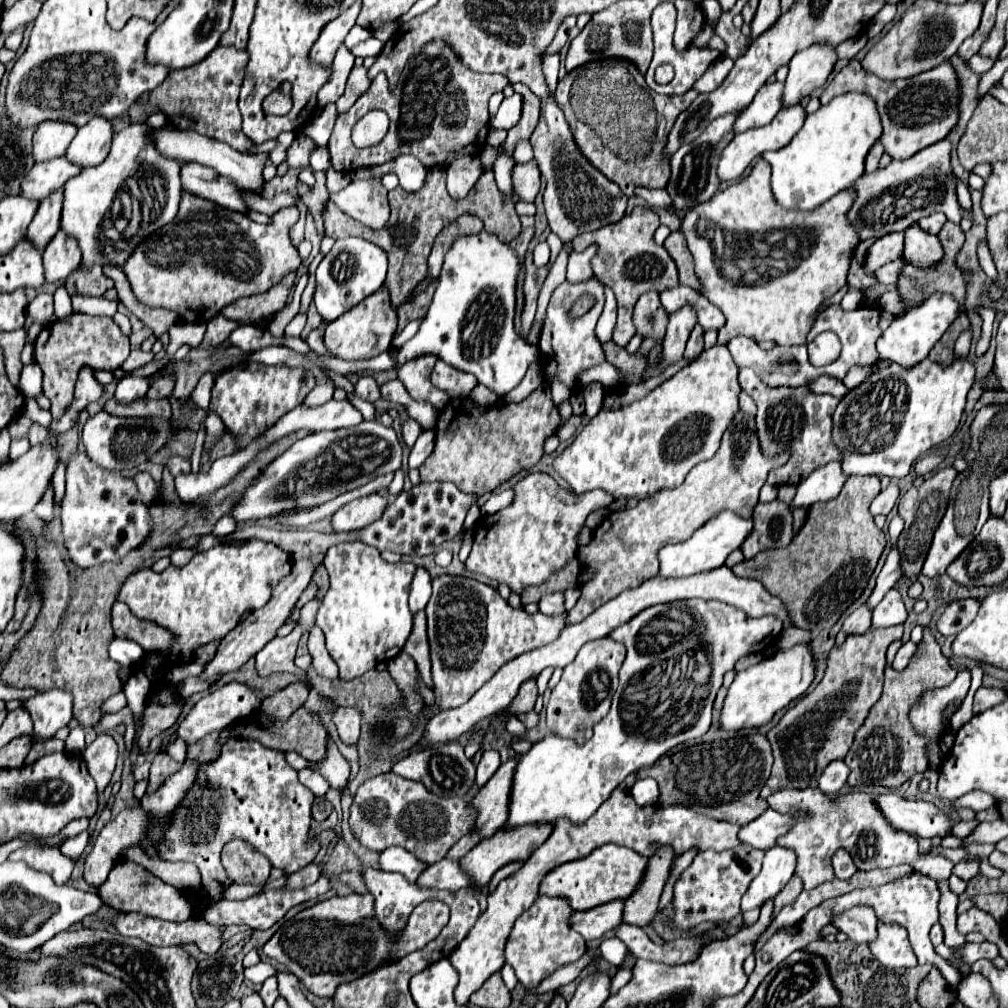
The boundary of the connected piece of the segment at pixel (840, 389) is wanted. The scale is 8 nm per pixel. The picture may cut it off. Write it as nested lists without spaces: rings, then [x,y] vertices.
[[[821,376],[821,378],[813,380],[813,382],[807,382],[807,388],[811,392],[815,392],[815,394],[825,394],[827,392],[827,394],[831,394],[835,398],[843,398],[849,392],[843,382],[839,382],[835,378],[829,378],[829,376]]]

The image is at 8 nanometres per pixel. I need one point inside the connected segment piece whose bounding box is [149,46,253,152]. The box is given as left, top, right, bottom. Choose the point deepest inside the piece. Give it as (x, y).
(203, 98)

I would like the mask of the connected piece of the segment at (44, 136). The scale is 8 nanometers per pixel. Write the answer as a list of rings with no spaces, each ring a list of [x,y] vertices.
[[[53,120],[41,122],[33,138],[35,162],[45,162],[57,156],[65,156],[65,150],[69,148],[75,134],[77,128],[73,124],[53,122]]]

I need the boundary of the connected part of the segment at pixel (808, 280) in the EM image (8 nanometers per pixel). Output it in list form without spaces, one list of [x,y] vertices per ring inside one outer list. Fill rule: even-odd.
[[[759,160],[753,166],[753,172],[743,182],[733,184],[733,186],[729,186],[723,192],[717,192],[709,202],[703,202],[703,204],[695,206],[683,218],[681,232],[685,234],[689,250],[691,250],[693,260],[695,260],[695,274],[697,274],[697,280],[701,282],[699,294],[703,298],[707,298],[711,304],[717,304],[721,308],[721,312],[725,314],[725,318],[727,318],[727,324],[719,330],[719,344],[727,344],[733,336],[749,336],[749,338],[753,338],[757,342],[759,340],[773,340],[777,346],[799,346],[799,344],[805,344],[805,336],[811,330],[811,326],[815,322],[815,314],[817,314],[819,306],[823,304],[823,300],[829,298],[829,296],[833,296],[837,290],[841,290],[847,284],[847,272],[849,272],[849,264],[851,264],[851,254],[853,254],[853,250],[861,242],[857,230],[853,230],[853,226],[849,226],[849,220],[847,220],[847,212],[849,212],[849,206],[853,206],[853,198],[855,198],[855,190],[851,188],[849,192],[845,190],[845,192],[833,196],[829,202],[821,204],[819,208],[803,210],[803,212],[801,210],[785,210],[773,198],[773,192],[771,192],[771,166],[769,166],[769,162],[767,160]],[[781,230],[789,230],[789,234],[783,240],[781,240]]]

